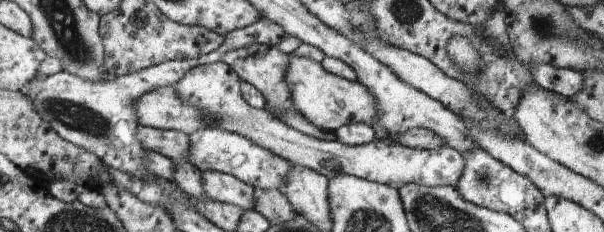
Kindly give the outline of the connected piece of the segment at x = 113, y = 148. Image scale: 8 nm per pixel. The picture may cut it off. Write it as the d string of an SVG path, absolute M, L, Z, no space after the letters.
M263 18L253 25L247 26L243 29L238 29L228 34L224 34L225 41L221 48L216 49L210 54L205 54L200 58L191 58L190 60L169 60L156 66L145 68L124 76L116 76L113 79L97 79L95 82L80 78L79 76L70 74L69 72L61 71L47 76L46 78L35 78L21 89L27 99L30 101L32 107L39 114L39 117L43 122L50 127L51 130L55 130L65 141L74 143L91 153L97 154L101 160L106 160L108 164L115 166L116 169L122 169L129 172L133 177L143 175L143 178L148 180L162 180L156 176L146 165L146 150L142 143L137 139L137 132L140 126L138 117L134 108L135 102L144 93L165 87L174 86L178 81L183 79L183 76L191 71L194 67L203 64L212 64L215 62L221 62L224 55L227 52L235 51L241 48L248 48L255 44L271 44L273 46L279 45L287 33L284 27L281 27L278 23Z

